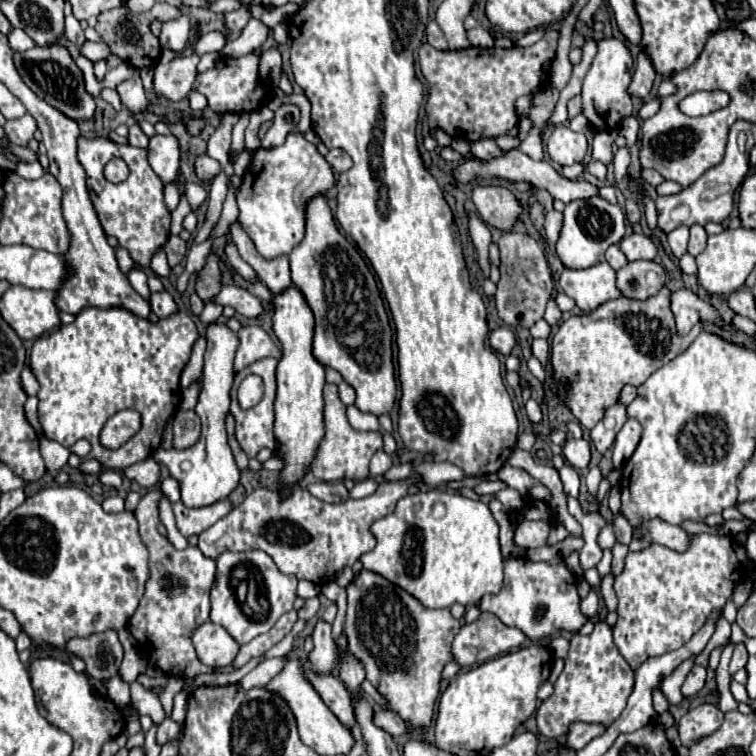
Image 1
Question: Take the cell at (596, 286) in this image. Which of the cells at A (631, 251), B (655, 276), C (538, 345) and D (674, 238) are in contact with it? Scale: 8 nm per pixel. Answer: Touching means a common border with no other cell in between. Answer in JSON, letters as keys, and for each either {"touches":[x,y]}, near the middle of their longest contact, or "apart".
{"A":"apart","B":{"touches":[615,284]},"C":"apart","D":"apart"}

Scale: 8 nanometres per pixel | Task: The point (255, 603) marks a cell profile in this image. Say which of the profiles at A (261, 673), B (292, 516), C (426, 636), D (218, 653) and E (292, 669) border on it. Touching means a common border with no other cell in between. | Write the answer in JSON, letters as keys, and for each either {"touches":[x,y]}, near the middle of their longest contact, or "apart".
{"A":"apart","B":{"touches":[266,554]},"C":"apart","D":{"touches":[226,631]},"E":"apart"}

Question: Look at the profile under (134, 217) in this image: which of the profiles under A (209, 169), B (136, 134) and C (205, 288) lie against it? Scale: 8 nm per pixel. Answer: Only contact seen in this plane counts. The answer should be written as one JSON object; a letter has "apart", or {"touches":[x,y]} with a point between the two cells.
{"A":"apart","B":{"touches":[137,146]},"C":"apart"}

